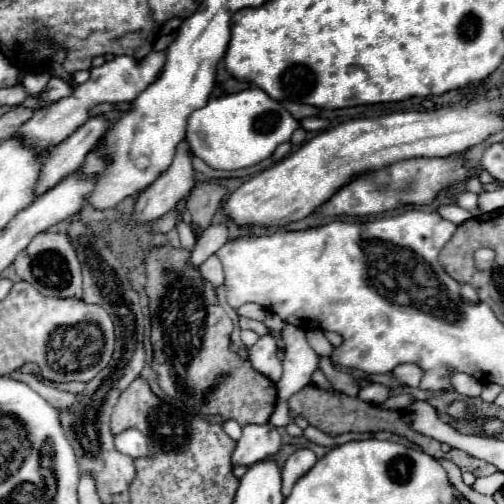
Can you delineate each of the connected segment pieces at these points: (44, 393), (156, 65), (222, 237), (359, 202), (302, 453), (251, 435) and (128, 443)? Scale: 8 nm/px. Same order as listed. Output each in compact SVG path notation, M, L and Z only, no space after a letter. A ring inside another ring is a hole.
M14 370L10 376L12 376L14 380L20 380L20 382L24 382L24 384L28 384L28 386L30 386L32 390L36 390L42 398L46 398L56 410L68 410L68 408L78 400L76 394L56 390L54 386L38 380L34 374L24 374L24 372L20 372L20 370Z
M162 50L162 52L150 52L144 58L116 56L114 60L106 62L98 68L90 68L90 78L84 84L76 86L70 96L36 110L34 116L26 124L22 124L22 128L18 132L26 132L26 136L30 136L30 140L38 140L38 144L54 144L56 146L88 120L88 114L94 106L104 104L104 102L112 102L112 104L132 102L140 92L144 92L160 76L164 62L166 62L166 52Z
M212 224L212 226L208 226L202 232L202 236L198 238L190 262L194 266L200 266L202 260L206 260L210 254L218 252L218 248L222 244L226 244L226 240L228 240L228 226L226 224Z
M460 156L450 158L416 158L416 160L402 160L392 164L390 168L382 168L378 172L366 172L356 176L350 184L346 184L340 192L336 192L318 212L324 216L374 216L404 204L430 204L436 194L450 190L456 182L464 182L474 172L468 170Z
M302 448L302 450L296 450L284 464L282 468L282 494L288 496L292 486L296 484L298 478L302 478L314 464L318 462L316 454L308 448Z
M248 424L242 428L242 438L232 454L232 466L252 466L278 454L282 438L272 424Z
M124 430L122 434L116 436L116 448L122 454L128 454L132 458L146 458L150 456L150 446L148 446L148 438L140 432L140 430Z

